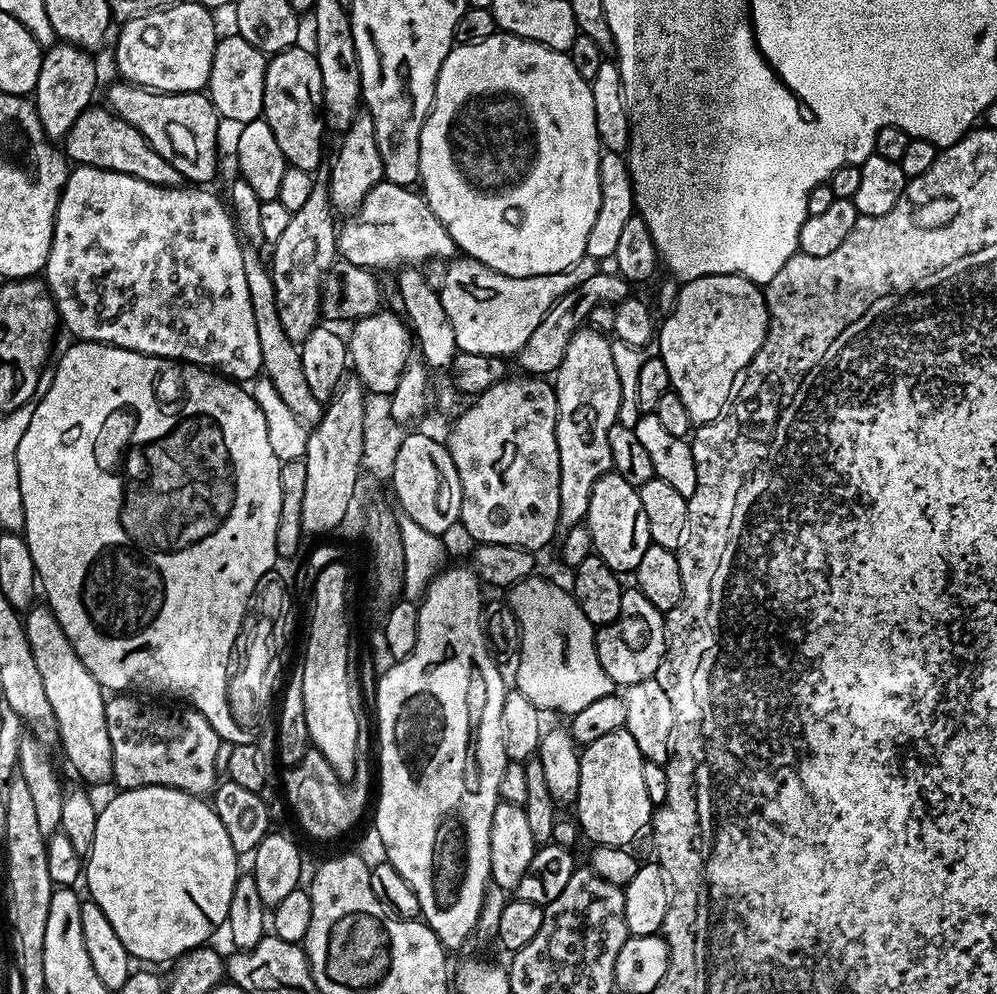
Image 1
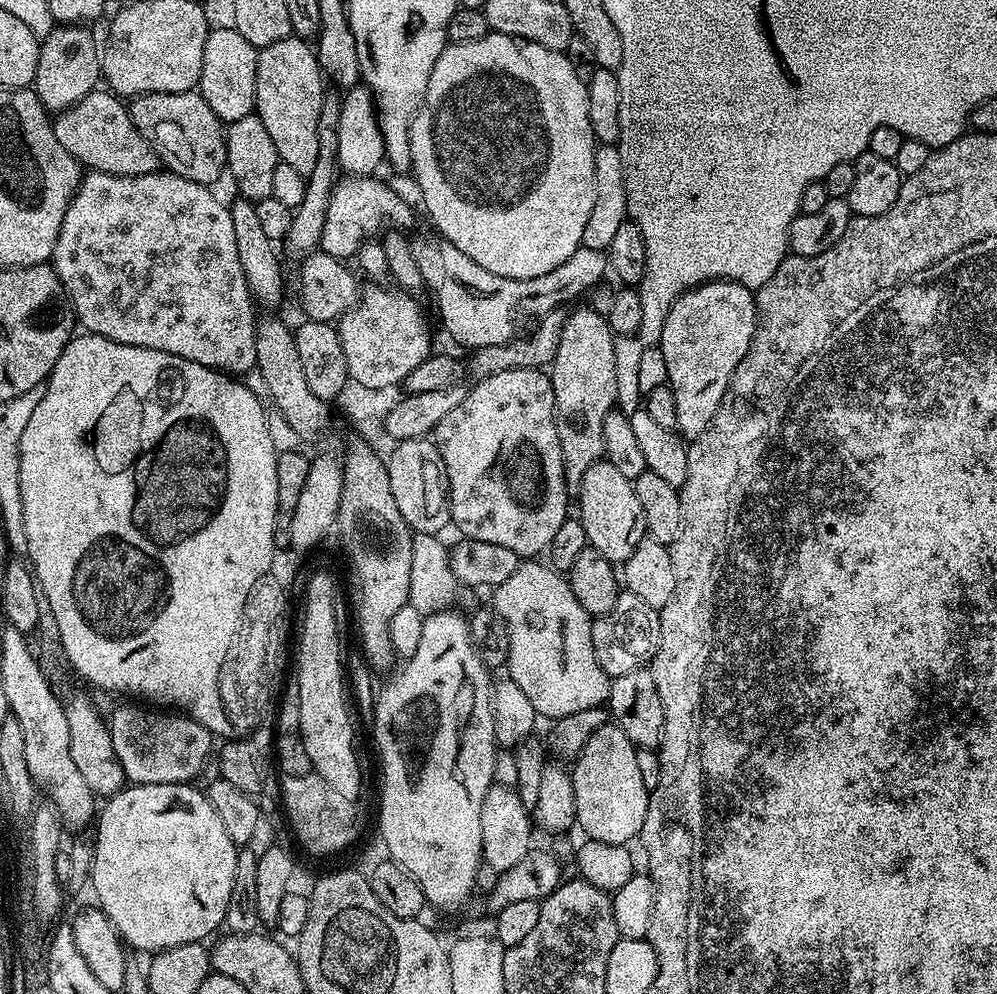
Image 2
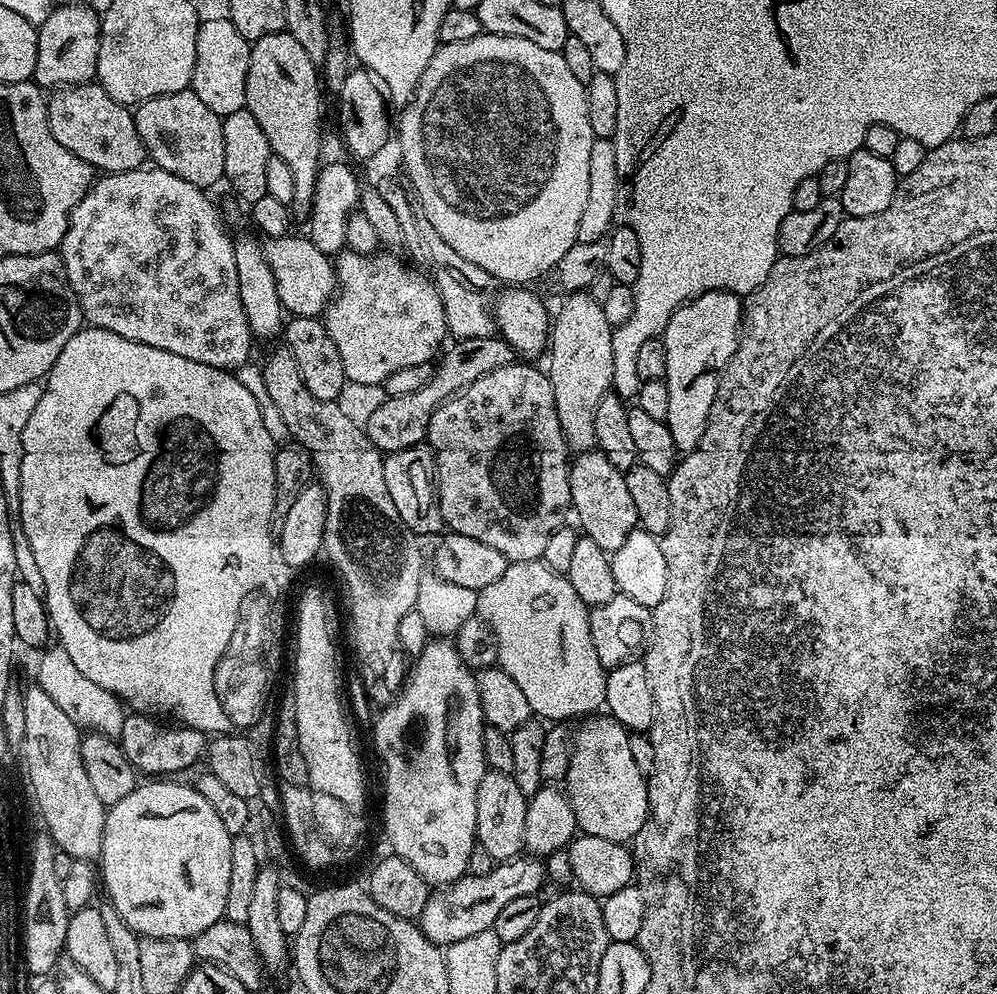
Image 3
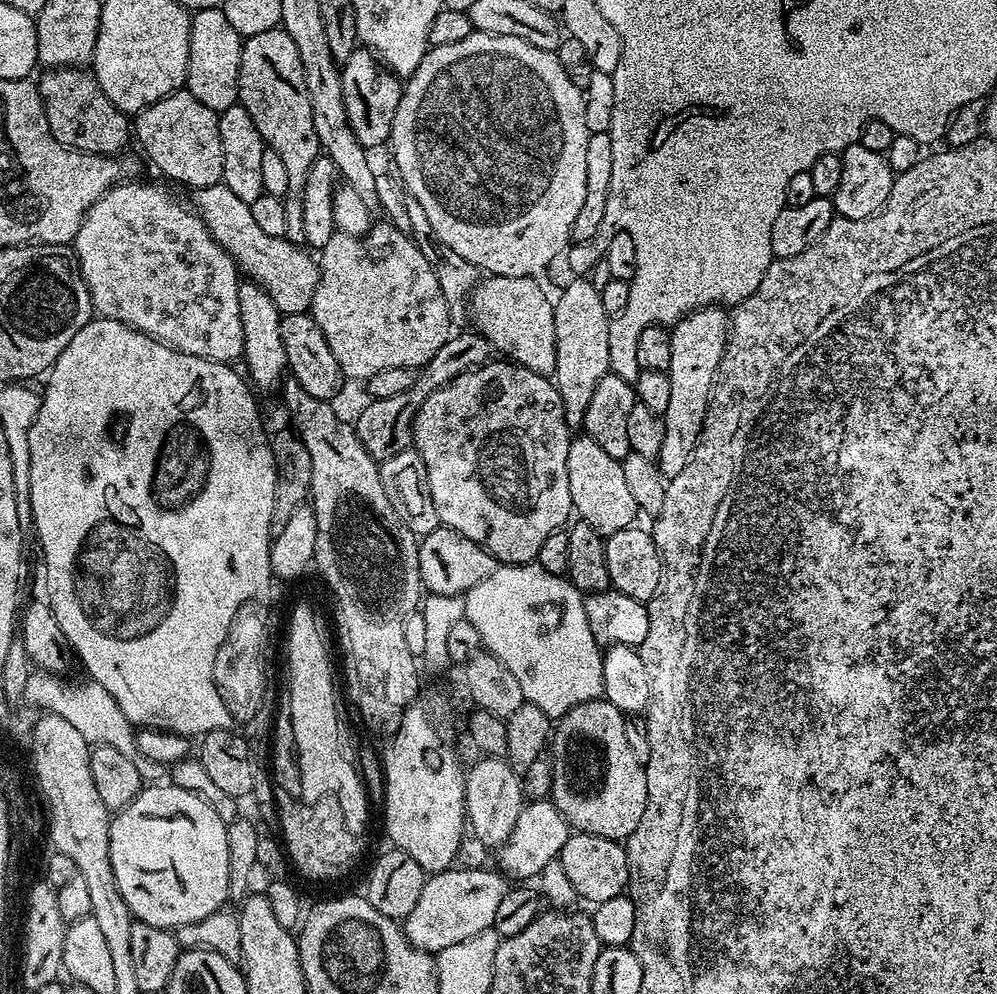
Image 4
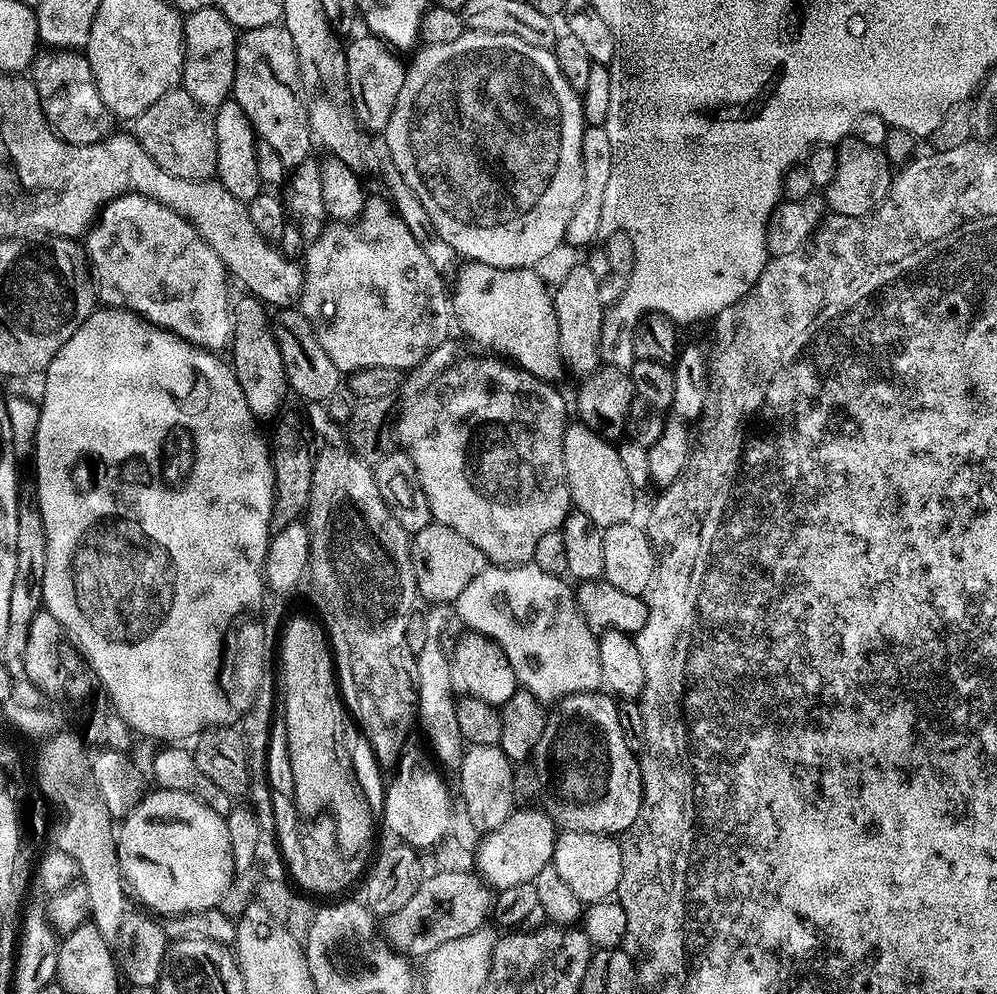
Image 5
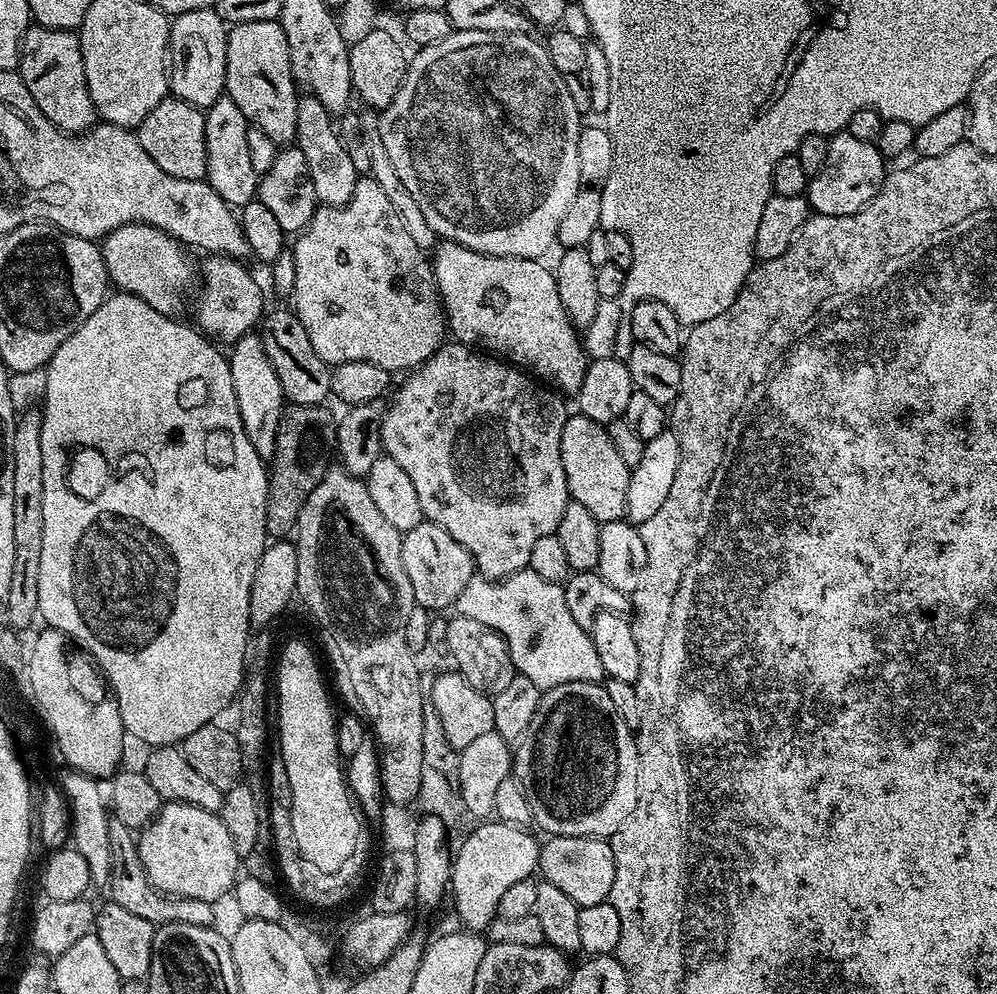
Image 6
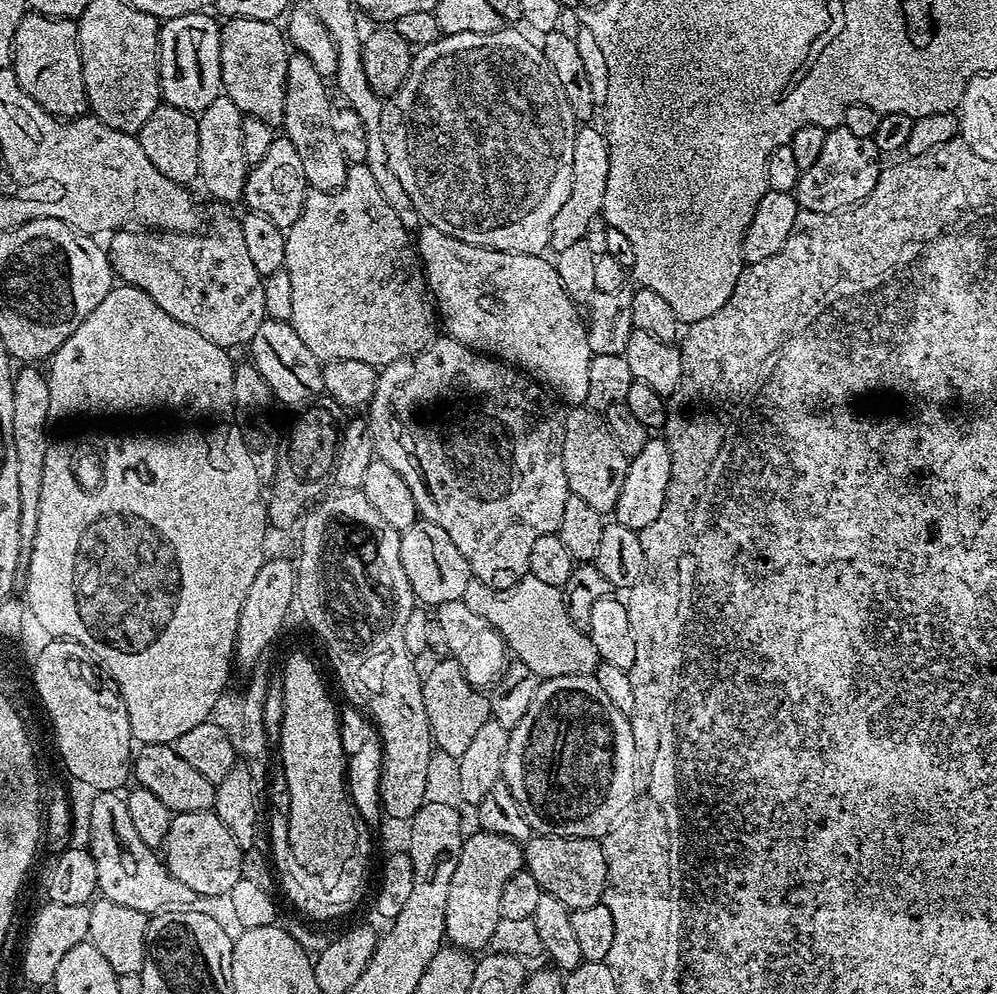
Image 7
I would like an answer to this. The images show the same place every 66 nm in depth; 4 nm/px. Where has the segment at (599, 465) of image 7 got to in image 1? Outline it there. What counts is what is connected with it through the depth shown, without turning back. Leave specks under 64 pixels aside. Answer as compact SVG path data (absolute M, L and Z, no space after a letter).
M615 470L594 482L594 490L590 490L586 526L590 530L595 555L600 556L614 574L635 573L638 562L642 562L642 554L646 554L653 543L646 514L640 510L639 487L626 482L626 478L619 476Z

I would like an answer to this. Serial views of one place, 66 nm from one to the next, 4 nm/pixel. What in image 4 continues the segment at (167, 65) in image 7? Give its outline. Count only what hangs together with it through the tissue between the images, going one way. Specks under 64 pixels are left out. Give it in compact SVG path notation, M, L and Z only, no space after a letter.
M223 7L201 8L191 13L190 58L188 59L188 79L186 90L198 98L210 110L216 113L225 112L238 100L238 70L242 62L244 40L230 26Z

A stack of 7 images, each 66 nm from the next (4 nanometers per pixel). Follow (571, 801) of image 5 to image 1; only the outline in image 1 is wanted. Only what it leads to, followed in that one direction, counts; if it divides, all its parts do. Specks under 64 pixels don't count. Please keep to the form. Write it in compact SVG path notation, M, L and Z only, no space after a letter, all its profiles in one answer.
M625 727L583 745L574 820L579 831L592 839L593 845L623 848L631 845L631 840L651 825L654 805L646 795L646 785L642 783L644 761L634 737Z

